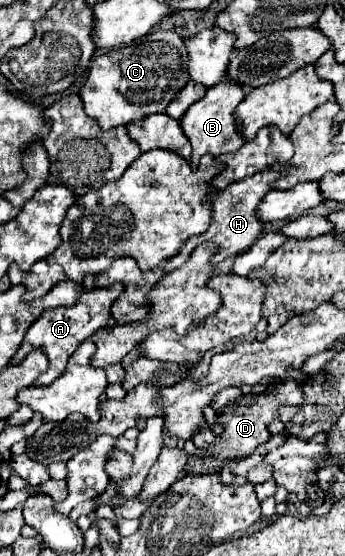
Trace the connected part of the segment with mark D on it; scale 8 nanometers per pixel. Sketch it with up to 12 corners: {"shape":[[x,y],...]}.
{"shape":[[283,379],[227,405],[215,455],[189,473],[217,473],[269,441],[281,405],[301,407],[303,387]]}

